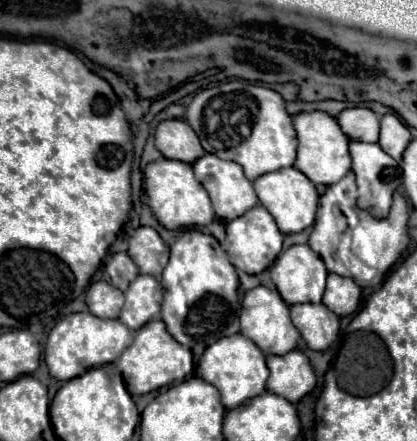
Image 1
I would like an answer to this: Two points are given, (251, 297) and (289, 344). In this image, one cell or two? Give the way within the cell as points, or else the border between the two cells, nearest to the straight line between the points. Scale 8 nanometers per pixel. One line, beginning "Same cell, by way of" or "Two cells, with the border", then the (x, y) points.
Same cell, by way of (274, 298), (280, 334), (286, 344)

